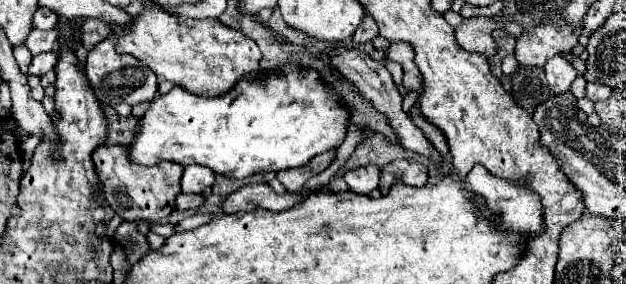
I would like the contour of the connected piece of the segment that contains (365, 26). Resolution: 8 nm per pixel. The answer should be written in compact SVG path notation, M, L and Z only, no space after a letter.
M366 16L366 18L360 22L358 30L354 32L352 40L354 40L356 44L362 44L362 42L370 42L370 40L372 40L372 38L376 38L376 36L378 36L378 26L376 26L374 18Z

